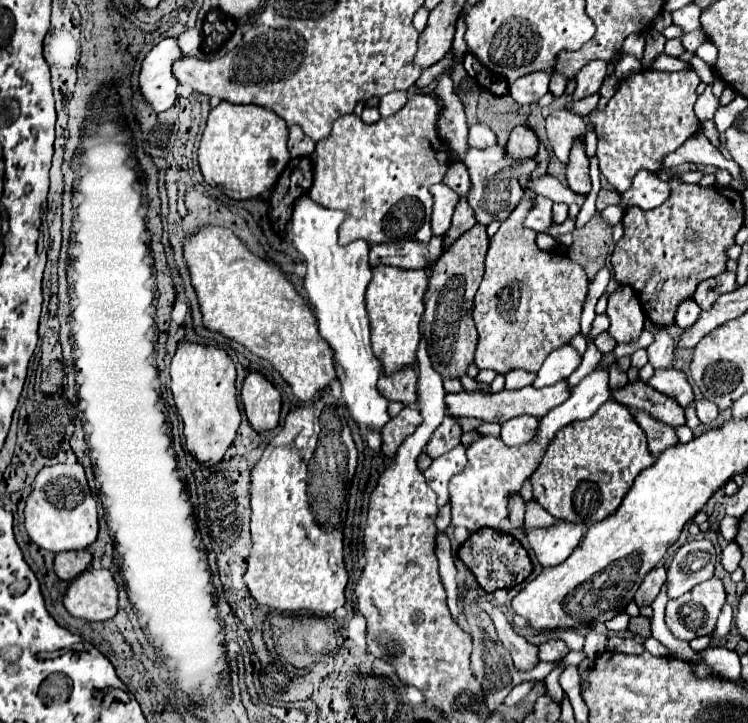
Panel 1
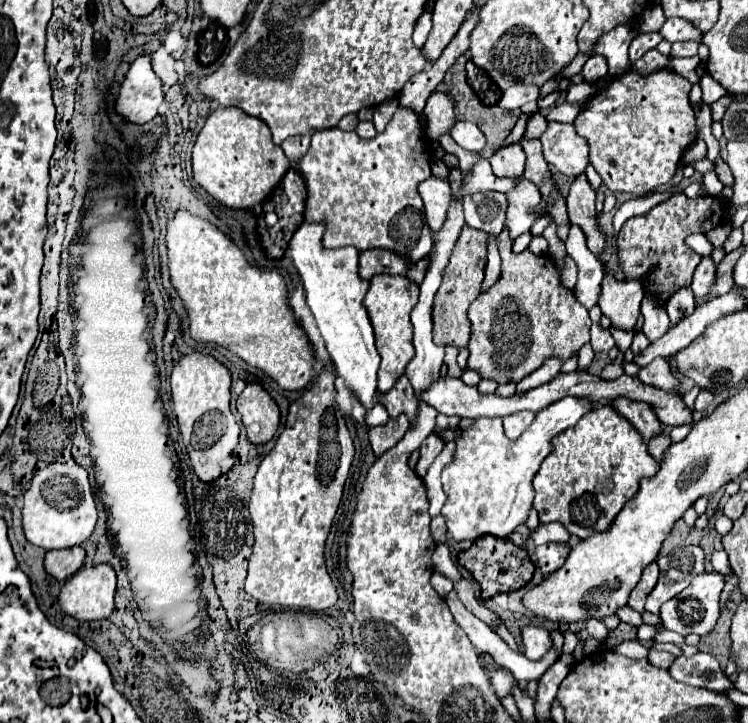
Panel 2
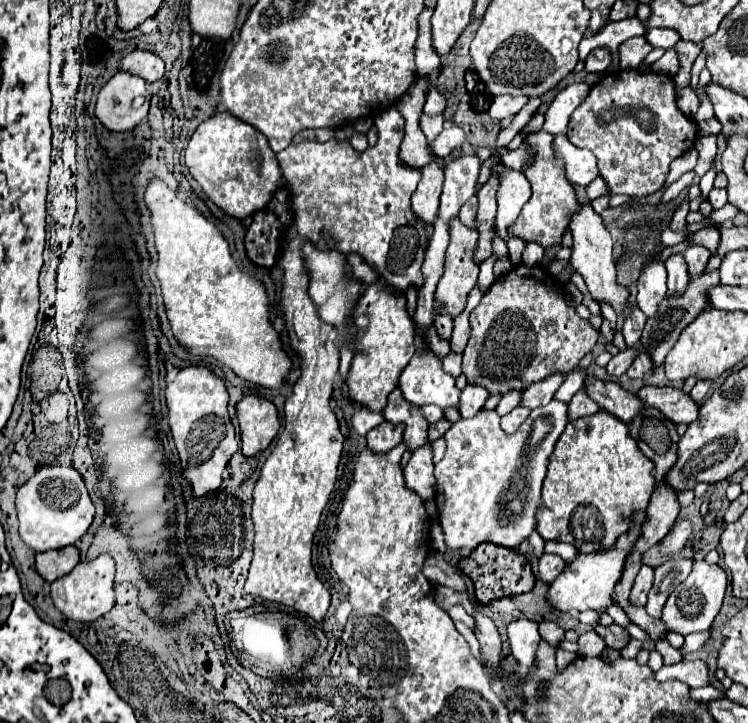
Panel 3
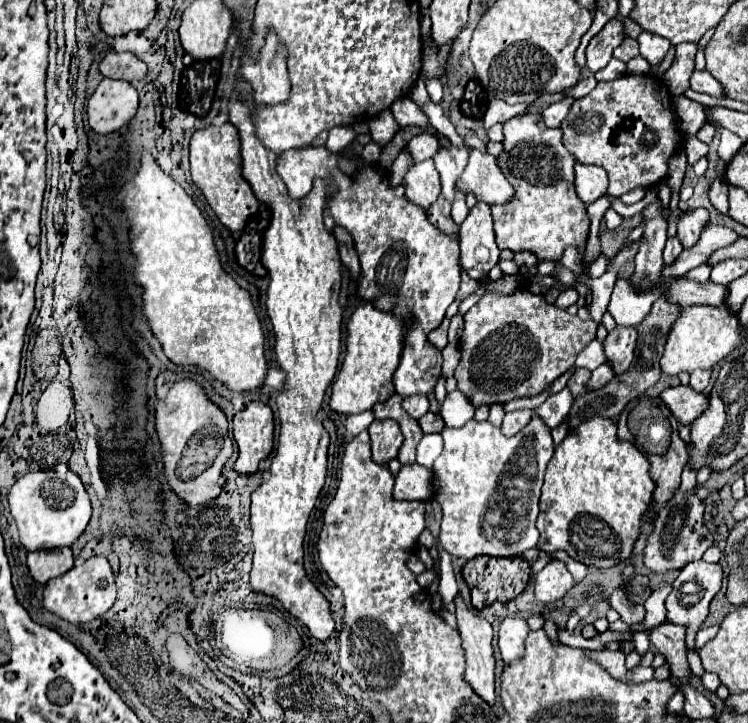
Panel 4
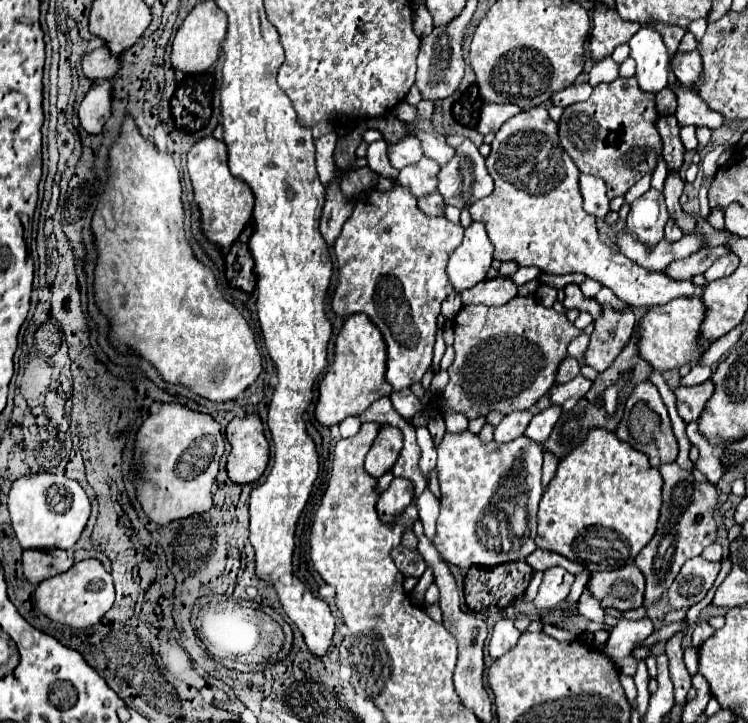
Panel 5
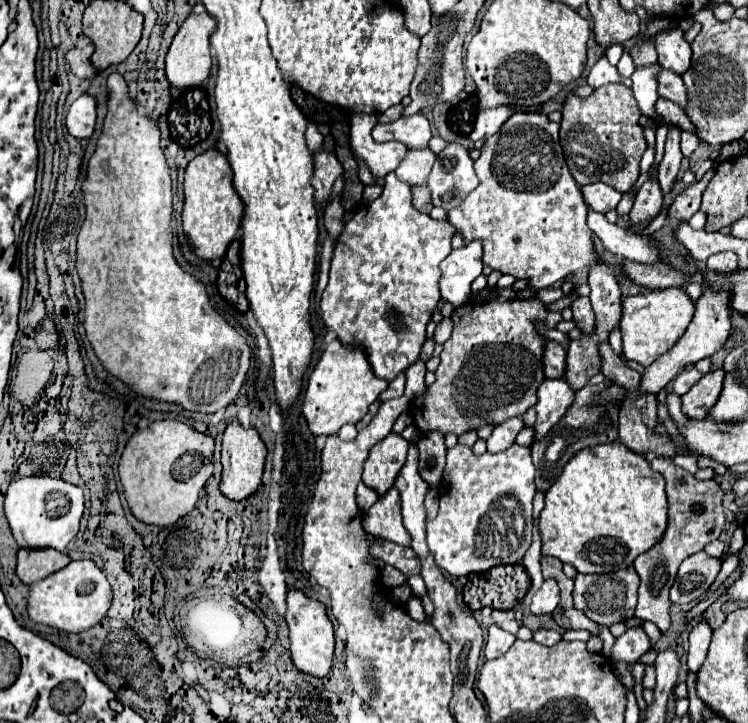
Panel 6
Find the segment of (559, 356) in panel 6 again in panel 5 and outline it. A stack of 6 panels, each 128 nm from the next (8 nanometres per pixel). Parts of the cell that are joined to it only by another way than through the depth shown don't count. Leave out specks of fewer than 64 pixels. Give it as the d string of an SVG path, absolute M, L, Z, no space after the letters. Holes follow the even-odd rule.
M566 356L562 362L560 362L560 372L556 372L556 382L558 384L564 384L572 378L576 378L580 374L580 364L576 358L572 356Z

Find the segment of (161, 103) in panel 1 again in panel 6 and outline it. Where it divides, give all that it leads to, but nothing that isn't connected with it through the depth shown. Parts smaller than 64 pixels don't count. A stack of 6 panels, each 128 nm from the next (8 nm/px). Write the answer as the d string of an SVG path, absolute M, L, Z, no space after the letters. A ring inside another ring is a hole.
M80 96L66 114L66 128L74 138L90 138L96 122L96 102L92 96Z

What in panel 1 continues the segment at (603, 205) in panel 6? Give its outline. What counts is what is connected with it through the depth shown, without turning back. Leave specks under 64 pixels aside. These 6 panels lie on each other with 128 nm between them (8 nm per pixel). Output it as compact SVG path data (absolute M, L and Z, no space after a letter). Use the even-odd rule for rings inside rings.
M558 110L546 118L546 132L556 158L566 166L574 142L586 136L586 124L580 116L574 116L568 110Z

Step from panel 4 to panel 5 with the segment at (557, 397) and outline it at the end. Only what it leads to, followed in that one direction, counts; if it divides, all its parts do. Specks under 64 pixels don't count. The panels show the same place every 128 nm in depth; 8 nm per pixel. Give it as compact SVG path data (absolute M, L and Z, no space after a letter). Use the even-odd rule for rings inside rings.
M550 406L550 408L546 408L544 412L540 412L540 414L536 414L532 420L530 420L530 424L528 424L528 428L526 428L526 432L524 432L524 436L526 438L530 438L532 442L544 442L548 436L550 436L550 432L552 432L552 428L554 428L554 424L556 424L556 420L560 418L560 406Z

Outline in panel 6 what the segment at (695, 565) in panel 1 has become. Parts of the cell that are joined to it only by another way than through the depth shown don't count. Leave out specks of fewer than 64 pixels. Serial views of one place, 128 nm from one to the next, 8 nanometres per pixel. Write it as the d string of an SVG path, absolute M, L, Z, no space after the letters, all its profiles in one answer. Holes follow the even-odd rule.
M630 628L626 634L616 638L616 644L612 648L614 660L624 660L628 664L636 664L644 652L650 650L648 636L642 628Z

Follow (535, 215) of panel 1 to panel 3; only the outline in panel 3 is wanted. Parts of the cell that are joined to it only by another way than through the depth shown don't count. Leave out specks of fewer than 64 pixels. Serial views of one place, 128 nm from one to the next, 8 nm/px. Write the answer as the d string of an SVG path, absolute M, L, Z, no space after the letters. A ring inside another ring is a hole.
M502 162L492 164L492 176L498 176L500 180L496 192L496 200L498 200L496 228L498 228L498 236L506 240L508 238L506 228L518 218L520 208L528 202L532 190L522 172L506 168ZM493 254L488 260L485 260L480 264L480 273L477 280L477 285L485 293L490 286L495 282L496 277L493 272L493 267L497 261L496 254Z

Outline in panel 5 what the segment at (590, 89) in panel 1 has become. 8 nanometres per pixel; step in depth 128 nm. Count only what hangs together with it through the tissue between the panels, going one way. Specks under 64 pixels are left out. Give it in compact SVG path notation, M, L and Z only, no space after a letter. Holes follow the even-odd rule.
M594 2L592 14L594 26L590 36L590 56L594 60L602 60L612 54L618 44L626 44L642 26L626 22L618 16L618 12L604 2Z

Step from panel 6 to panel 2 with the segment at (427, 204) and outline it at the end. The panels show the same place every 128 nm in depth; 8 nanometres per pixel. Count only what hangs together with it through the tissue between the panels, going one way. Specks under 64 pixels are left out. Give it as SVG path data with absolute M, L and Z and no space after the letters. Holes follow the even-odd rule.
M464 226L456 246L452 250L452 258L444 270L444 280L440 290L436 292L434 300L434 340L440 346L454 344L456 348L466 348L470 338L470 320L466 316L468 306L472 300L480 294L480 284L484 278L484 264L486 264L486 246L488 246L488 234L474 230L470 226Z

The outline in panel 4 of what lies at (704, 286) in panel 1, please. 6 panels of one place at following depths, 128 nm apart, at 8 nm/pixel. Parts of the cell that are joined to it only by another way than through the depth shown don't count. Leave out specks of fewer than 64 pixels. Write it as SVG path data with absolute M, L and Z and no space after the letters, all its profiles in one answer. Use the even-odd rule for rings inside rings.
M704 208L688 210L678 216L678 238L684 248L696 244L706 222L708 222L708 210Z

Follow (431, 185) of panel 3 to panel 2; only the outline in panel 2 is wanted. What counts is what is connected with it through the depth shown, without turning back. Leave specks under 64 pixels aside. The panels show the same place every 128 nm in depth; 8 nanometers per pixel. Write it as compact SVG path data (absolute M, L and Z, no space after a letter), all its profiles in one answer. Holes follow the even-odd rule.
M430 176L420 184L418 192L420 192L420 198L424 200L426 222L432 232L438 232L440 226L444 224L444 216L450 204L450 184L446 178Z

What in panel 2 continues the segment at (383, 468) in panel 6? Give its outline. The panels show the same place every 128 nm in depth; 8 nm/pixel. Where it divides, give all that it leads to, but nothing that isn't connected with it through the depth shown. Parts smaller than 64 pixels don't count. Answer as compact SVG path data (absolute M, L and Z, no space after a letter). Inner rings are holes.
M400 416L398 420L388 420L386 424L382 426L374 426L368 430L368 438L370 438L370 444L372 444L372 450L376 456L384 454L386 450L390 450L392 446L396 446L402 436L406 434L410 422L406 416Z

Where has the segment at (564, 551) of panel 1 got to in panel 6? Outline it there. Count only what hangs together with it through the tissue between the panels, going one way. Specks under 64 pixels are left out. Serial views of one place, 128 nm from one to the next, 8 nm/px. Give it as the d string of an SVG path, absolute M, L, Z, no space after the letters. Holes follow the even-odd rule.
M546 580L532 596L530 612L532 614L552 614L560 602L560 588L556 580Z

